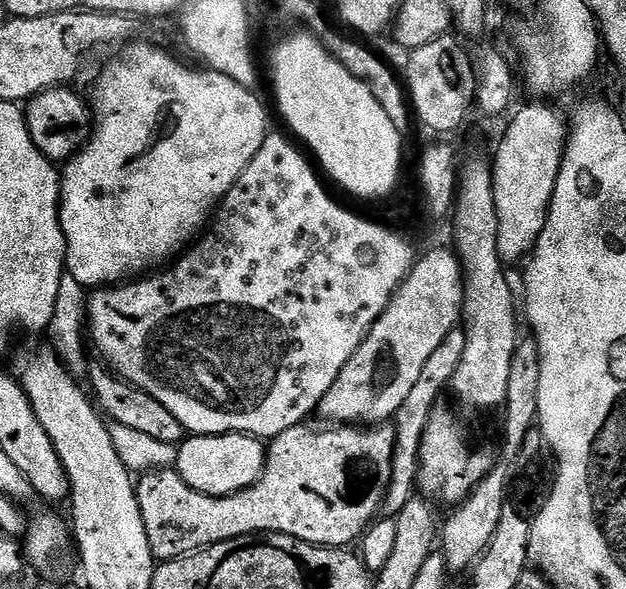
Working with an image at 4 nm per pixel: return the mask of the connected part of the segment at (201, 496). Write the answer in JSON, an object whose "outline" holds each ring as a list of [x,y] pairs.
{"outline":[[[307,423],[295,424],[282,434],[271,437],[266,444],[264,472],[259,480],[255,480],[249,488],[235,492],[229,496],[208,496],[204,492],[194,490],[180,476],[175,467],[156,468],[153,472],[145,472],[136,484],[138,506],[142,510],[142,522],[146,522],[146,538],[150,538],[150,550],[157,561],[177,560],[180,556],[190,556],[202,548],[209,548],[227,540],[236,540],[239,536],[255,536],[266,532],[277,532],[283,536],[293,536],[296,540],[305,540],[322,548],[343,548],[351,545],[351,540],[359,541],[370,525],[377,519],[376,511],[381,511],[384,498],[388,494],[388,484],[392,480],[392,455],[396,449],[396,430],[392,426],[324,426],[328,428],[308,428]]]}

